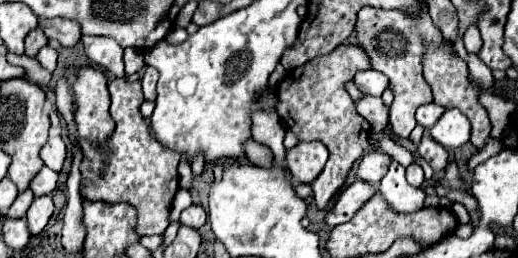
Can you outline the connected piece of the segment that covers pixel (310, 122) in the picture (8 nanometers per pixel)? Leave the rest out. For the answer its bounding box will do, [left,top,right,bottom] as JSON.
[277,44,371,210]

